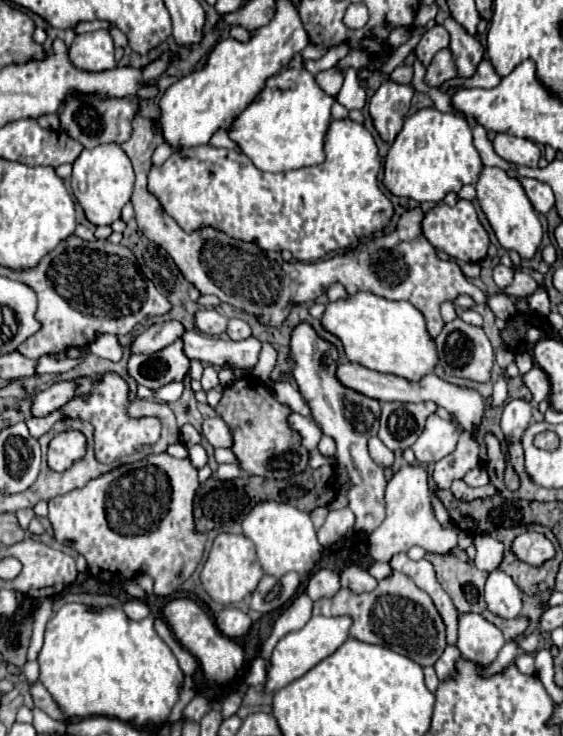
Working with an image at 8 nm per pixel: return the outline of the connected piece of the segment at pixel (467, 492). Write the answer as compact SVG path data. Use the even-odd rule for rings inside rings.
M454 480L452 486L450 486L450 492L458 498L458 500L464 500L464 502L470 502L470 500L476 500L476 498L486 498L486 496L492 496L496 492L496 488L492 484L488 486L482 486L482 488L470 488L464 480Z

